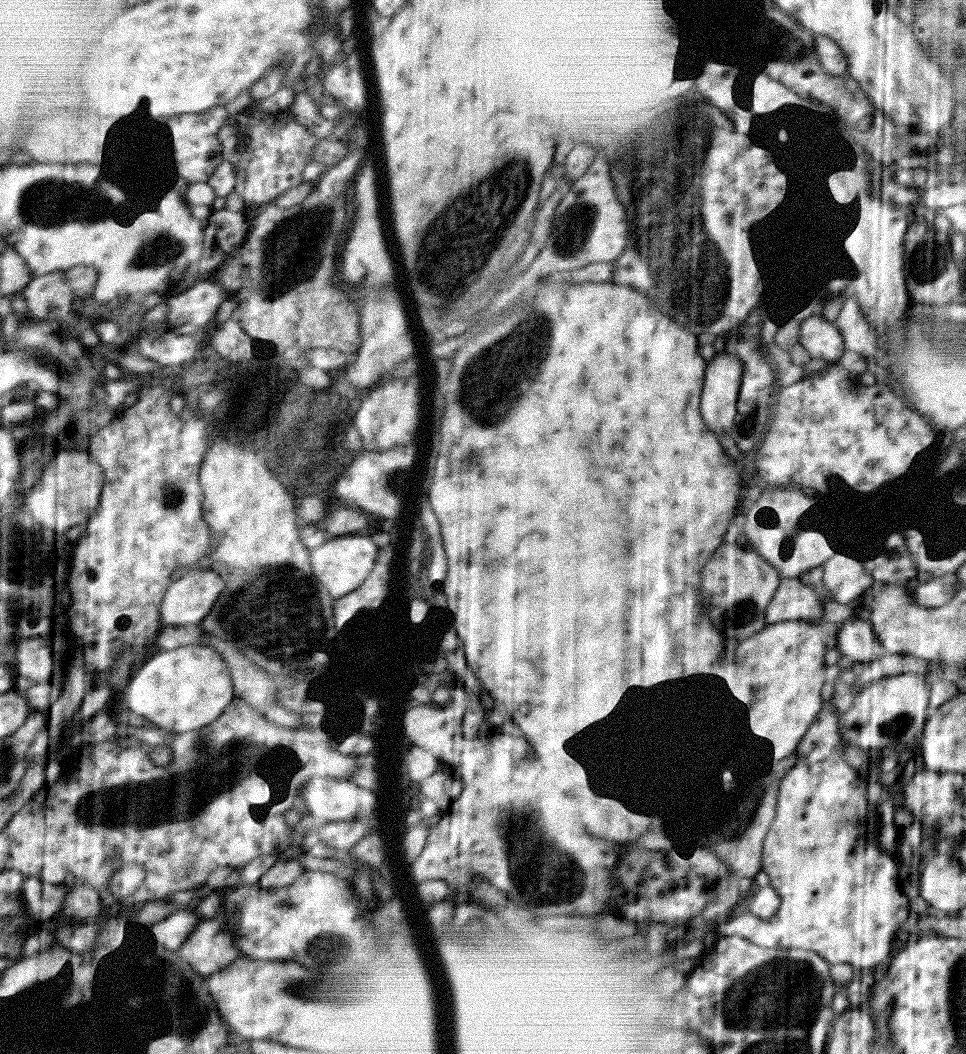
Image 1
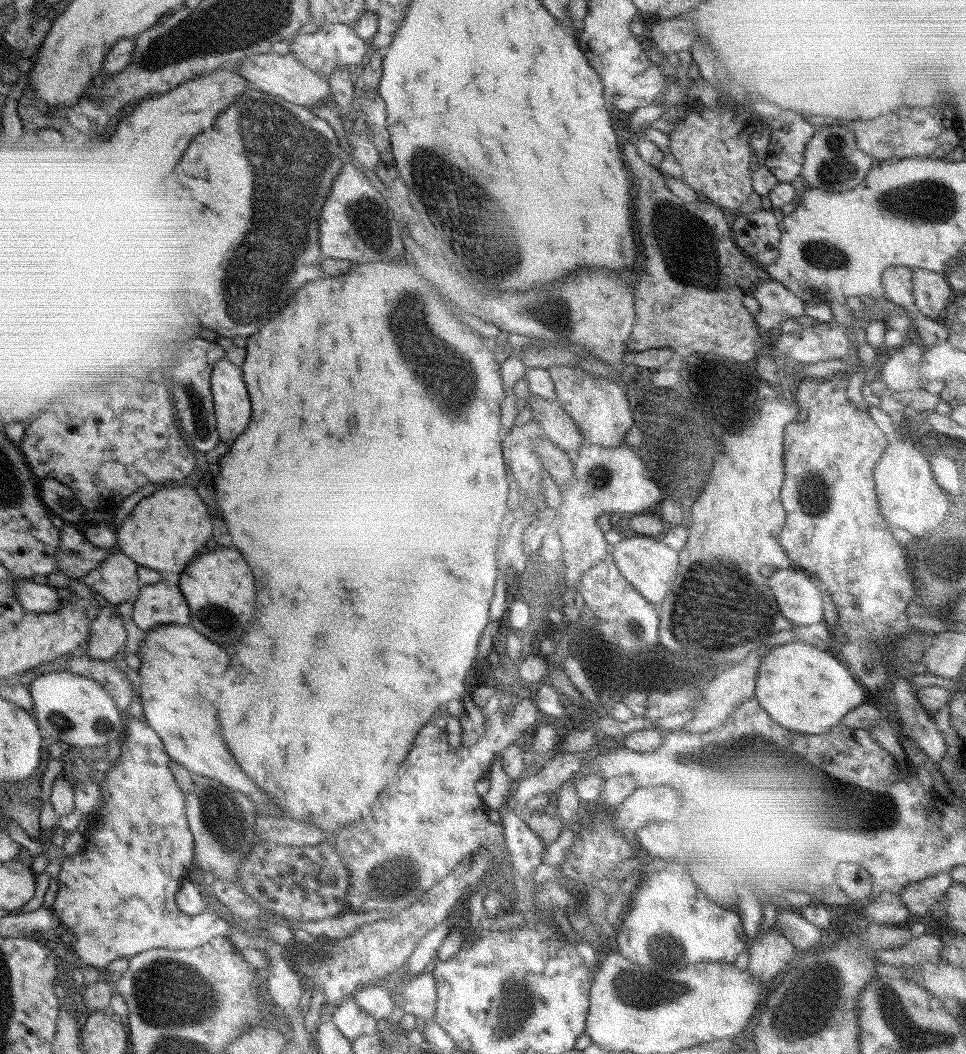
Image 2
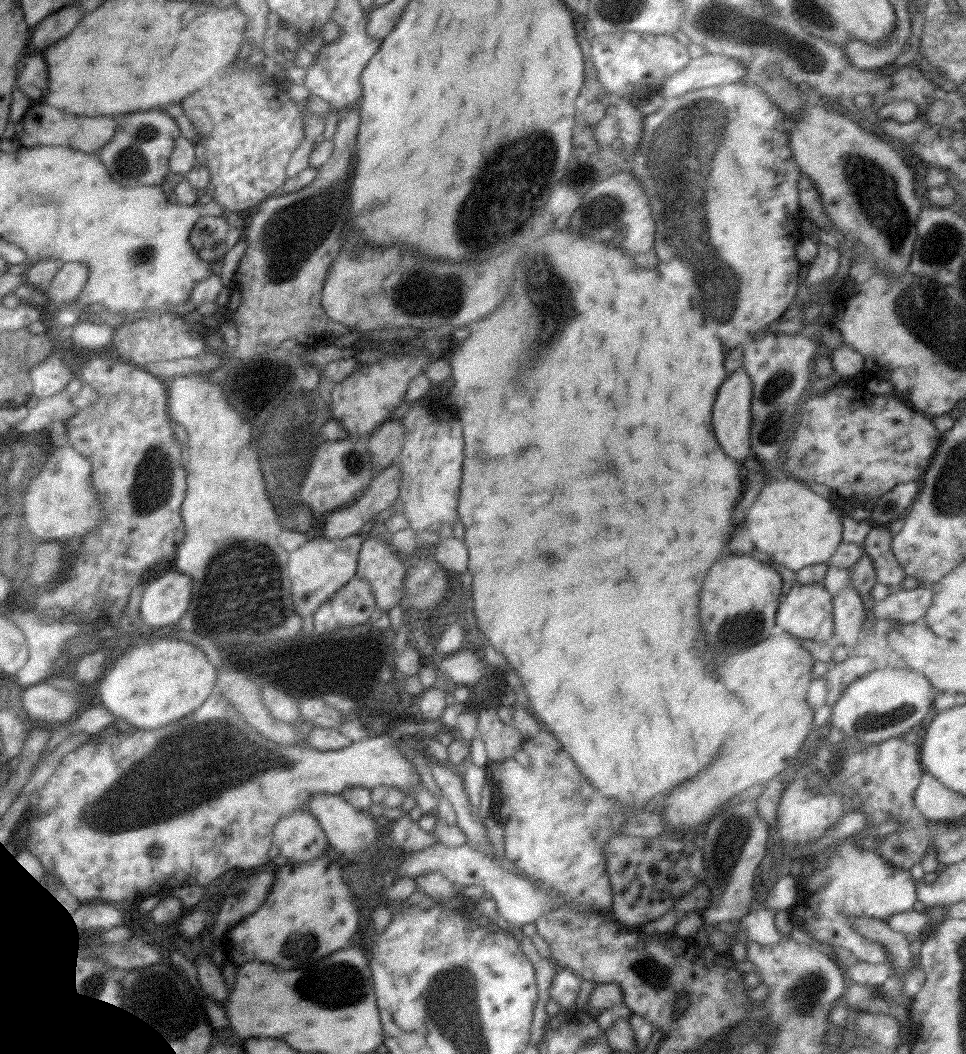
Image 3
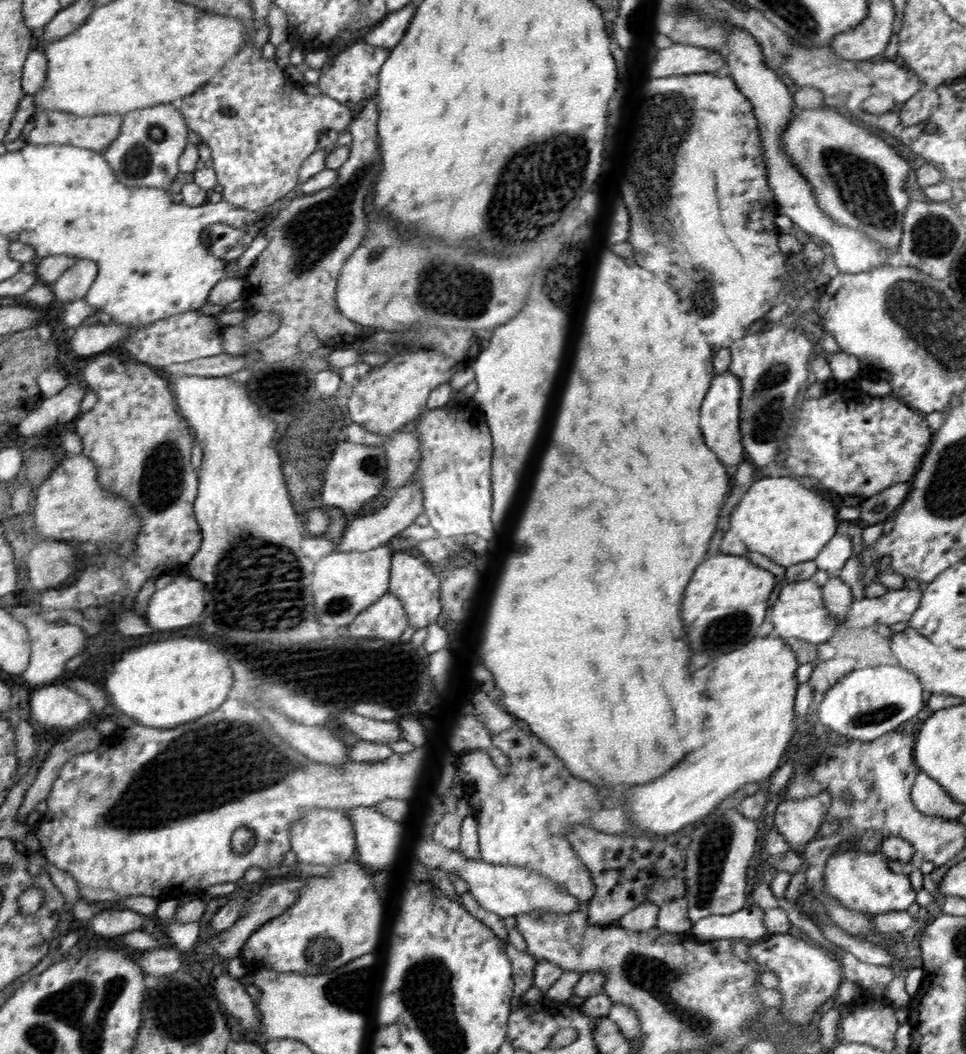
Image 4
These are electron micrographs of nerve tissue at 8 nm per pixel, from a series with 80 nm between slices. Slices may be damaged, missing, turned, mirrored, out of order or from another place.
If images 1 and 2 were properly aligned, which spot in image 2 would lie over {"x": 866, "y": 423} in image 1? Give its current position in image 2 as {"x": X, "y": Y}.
{"x": 89, "y": 423}

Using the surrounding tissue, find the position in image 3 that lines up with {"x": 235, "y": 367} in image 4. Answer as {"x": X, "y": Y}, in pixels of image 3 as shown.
{"x": 223, "y": 364}

